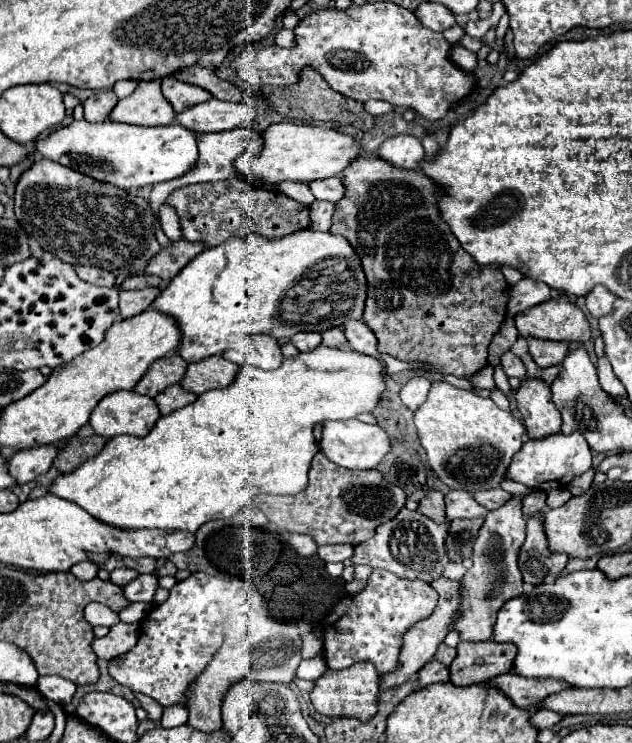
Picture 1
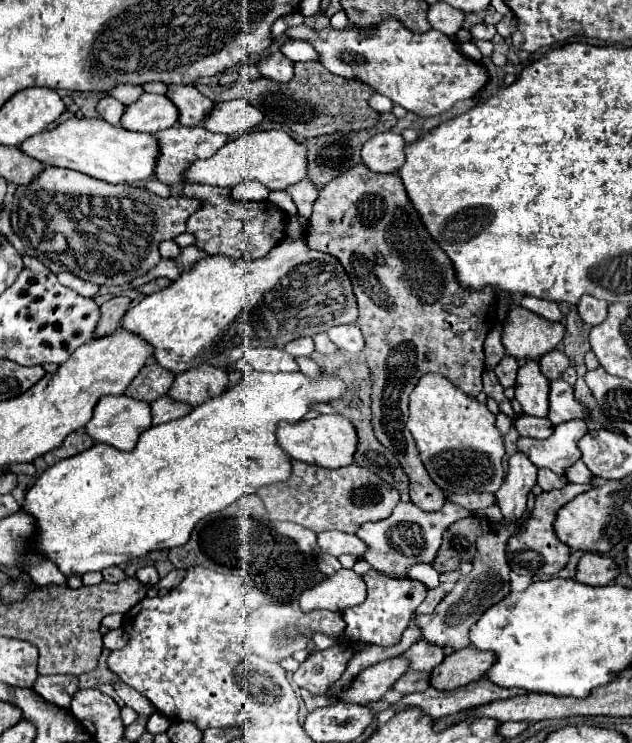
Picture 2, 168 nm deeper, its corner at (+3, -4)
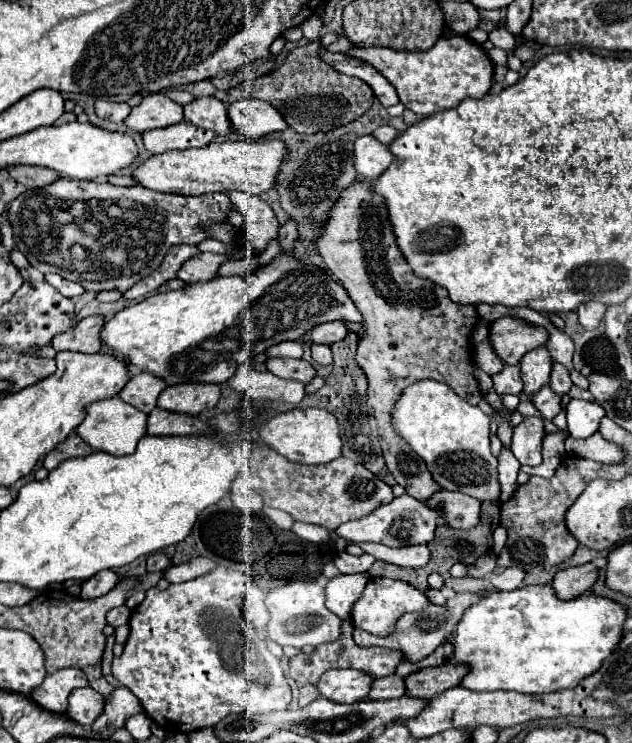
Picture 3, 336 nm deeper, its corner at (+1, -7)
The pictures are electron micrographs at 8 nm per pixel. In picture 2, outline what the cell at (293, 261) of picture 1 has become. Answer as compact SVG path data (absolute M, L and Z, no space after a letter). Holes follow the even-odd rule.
M302 235L298 239L284 239L262 259L236 261L226 255L208 255L166 289L152 293L134 305L134 309L124 315L122 327L154 345L158 365L170 369L172 373L182 373L200 363L226 367L224 351L228 347L284 347L288 341L298 337L314 337L336 325L354 323L356 319L356 295L344 267L336 257L310 249L306 237Z

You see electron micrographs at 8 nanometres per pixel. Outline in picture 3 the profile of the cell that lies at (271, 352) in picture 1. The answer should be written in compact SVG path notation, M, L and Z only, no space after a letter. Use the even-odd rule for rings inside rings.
M268 358L266 368L278 378L292 378L304 384L308 384L316 376L314 366L302 358Z

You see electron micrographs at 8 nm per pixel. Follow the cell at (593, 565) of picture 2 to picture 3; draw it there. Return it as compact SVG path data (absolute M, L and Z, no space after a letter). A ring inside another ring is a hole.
M592 564L566 568L556 572L552 580L552 590L560 600L572 600L576 596L590 592L590 584L594 584L596 578L598 578L598 568L594 568Z

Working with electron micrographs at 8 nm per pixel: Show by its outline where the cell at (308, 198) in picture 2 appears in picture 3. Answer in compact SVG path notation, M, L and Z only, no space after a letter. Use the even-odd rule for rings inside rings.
M288 220L280 230L278 230L278 244L280 244L280 252L294 248L296 242L296 224L292 220Z

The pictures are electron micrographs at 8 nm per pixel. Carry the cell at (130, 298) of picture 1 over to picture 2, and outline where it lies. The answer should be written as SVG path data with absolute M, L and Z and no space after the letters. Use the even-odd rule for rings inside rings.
M114 297L106 301L102 305L102 319L100 319L100 325L96 327L96 335L104 337L104 335L118 331L122 327L122 317L126 315L130 307L132 307L130 297Z

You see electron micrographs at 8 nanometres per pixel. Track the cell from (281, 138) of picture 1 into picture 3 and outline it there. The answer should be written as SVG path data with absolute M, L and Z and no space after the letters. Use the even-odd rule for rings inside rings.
M280 140L212 142L204 148L170 150L164 154L150 156L134 170L132 178L140 186L146 186L156 192L186 194L186 196L198 196L198 194L206 194L206 192L226 192L226 190L262 194L262 192L274 188L274 180L276 180L280 164L282 164L284 152L286 152L286 146Z

